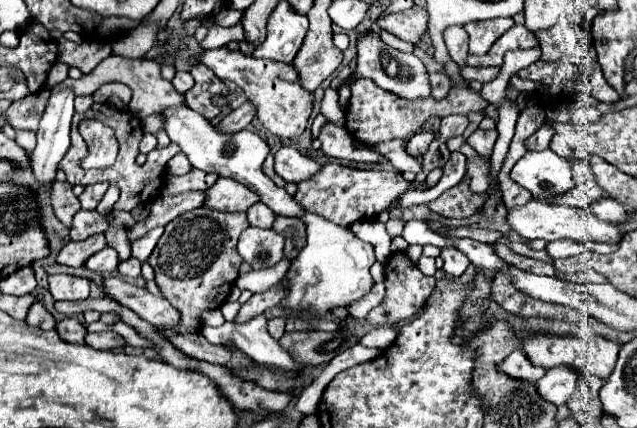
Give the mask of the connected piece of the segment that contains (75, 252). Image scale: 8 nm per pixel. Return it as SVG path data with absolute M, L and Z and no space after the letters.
M93 235L85 241L69 241L61 253L57 255L57 263L61 265L69 265L69 267L83 267L87 257L91 257L91 253L97 253L99 249L105 249L107 247L107 241L105 241L105 235Z

